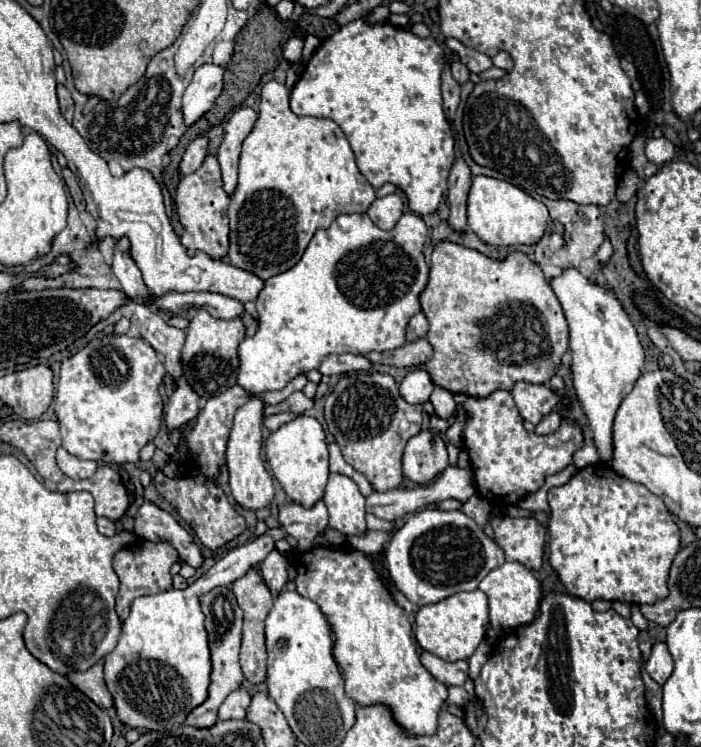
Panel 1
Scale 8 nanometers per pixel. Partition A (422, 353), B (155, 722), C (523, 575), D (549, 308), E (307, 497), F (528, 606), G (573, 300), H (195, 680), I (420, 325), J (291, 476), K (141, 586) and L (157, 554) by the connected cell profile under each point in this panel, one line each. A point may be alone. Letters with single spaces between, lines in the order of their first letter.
A
B H
C F
D
E J
G
I
K L

